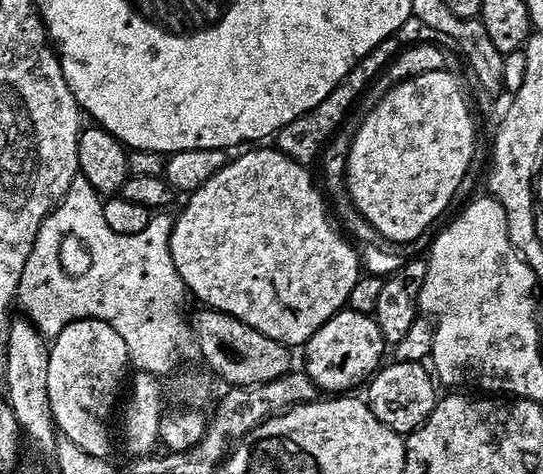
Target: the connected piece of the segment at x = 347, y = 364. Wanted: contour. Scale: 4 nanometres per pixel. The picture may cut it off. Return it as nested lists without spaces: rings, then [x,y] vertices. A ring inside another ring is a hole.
[[[340,310],[302,347],[304,370],[309,380],[318,389],[328,390],[324,392],[329,395],[340,396],[355,391],[352,390],[355,386],[363,387],[382,365],[380,357],[386,354],[385,347],[377,348],[372,338],[364,338],[364,330],[356,330],[356,322],[360,322],[360,318],[352,318],[352,310]],[[356,334],[360,334],[360,338],[356,338]]]

